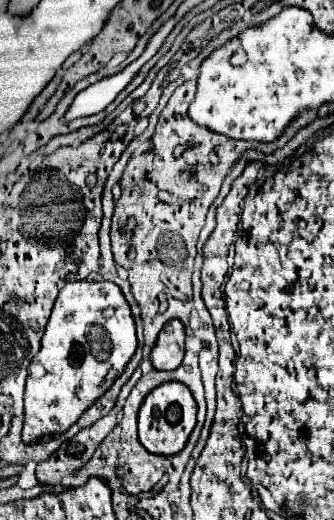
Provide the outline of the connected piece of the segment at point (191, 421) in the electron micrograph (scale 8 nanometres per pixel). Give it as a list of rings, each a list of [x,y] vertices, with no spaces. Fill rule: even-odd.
[[[162,384],[158,388],[154,388],[142,408],[140,408],[140,414],[138,414],[138,436],[140,436],[140,442],[142,446],[150,452],[150,454],[158,454],[158,456],[172,456],[172,454],[178,454],[186,442],[188,442],[188,436],[192,434],[196,426],[196,402],[194,402],[194,396],[192,392],[188,392],[188,388],[184,388],[184,384]],[[172,404],[178,404],[182,408],[182,418],[178,424],[170,424],[166,420],[166,410],[168,406]]]

